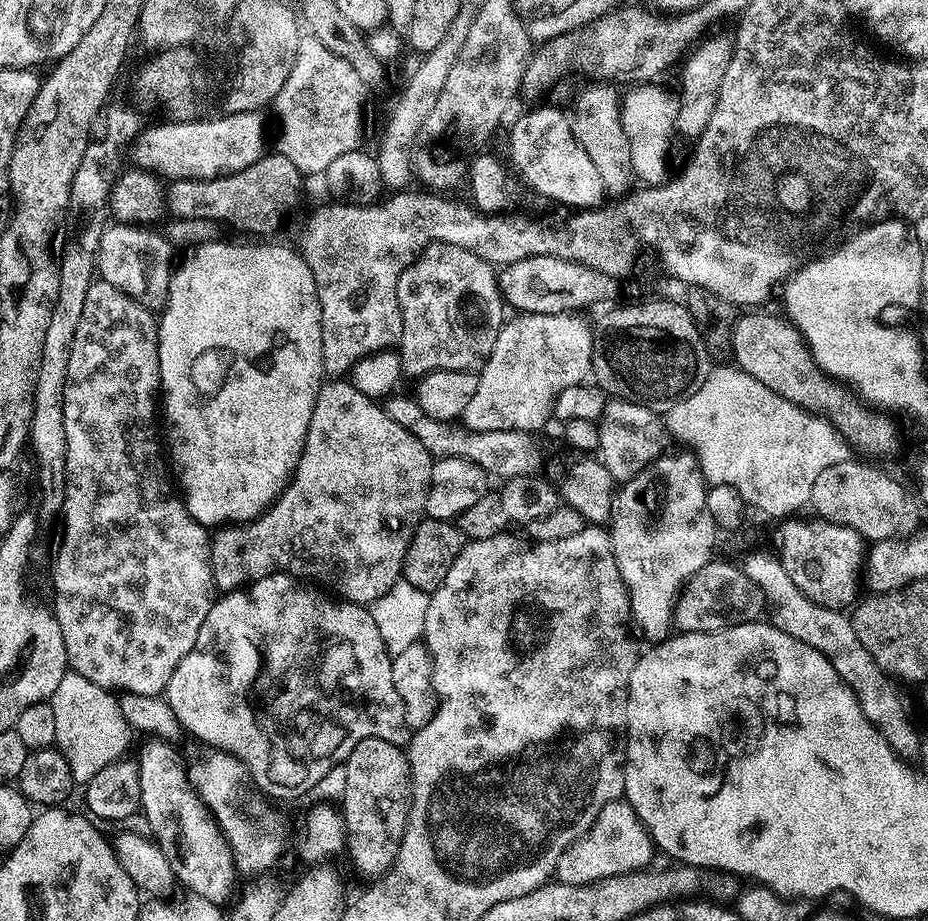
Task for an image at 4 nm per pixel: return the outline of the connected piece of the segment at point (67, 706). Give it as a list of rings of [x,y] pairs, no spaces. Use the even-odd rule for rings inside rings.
[[[70,670],[62,682],[58,682],[58,690],[54,690],[50,703],[56,725],[55,747],[66,758],[66,766],[70,766],[70,774],[77,785],[87,786],[98,770],[125,755],[130,729],[126,718],[122,718],[119,699],[107,688]]]

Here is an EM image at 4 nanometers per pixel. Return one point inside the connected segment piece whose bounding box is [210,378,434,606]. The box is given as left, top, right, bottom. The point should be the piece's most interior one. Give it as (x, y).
(346, 517)

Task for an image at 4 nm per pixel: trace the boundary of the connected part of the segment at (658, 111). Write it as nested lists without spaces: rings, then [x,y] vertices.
[[[640,82],[629,87],[623,93],[620,102],[620,118],[622,120],[622,130],[626,130],[626,138],[630,144],[630,162],[634,162],[634,176],[637,181],[648,186],[655,186],[661,183],[659,164],[663,162],[664,155],[667,154],[668,135],[674,132],[674,121],[678,109],[678,100],[664,88],[659,88],[656,82]]]

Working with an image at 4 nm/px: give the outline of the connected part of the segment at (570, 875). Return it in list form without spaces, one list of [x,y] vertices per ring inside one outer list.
[[[621,798],[602,806],[602,814],[598,814],[592,829],[575,840],[562,854],[562,858],[558,858],[554,876],[559,883],[582,886],[598,882],[602,878],[647,869],[653,863],[652,852],[654,853],[652,835],[644,828],[638,814],[634,814],[628,801]]]

